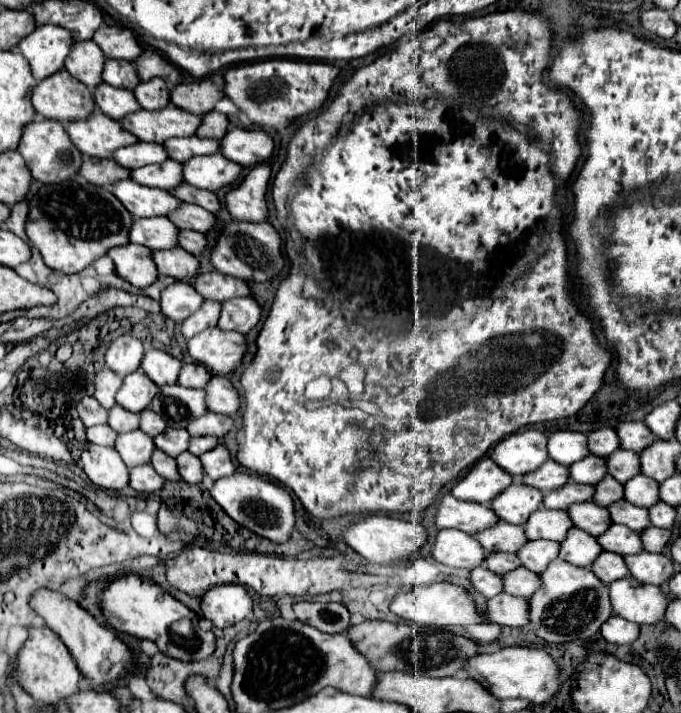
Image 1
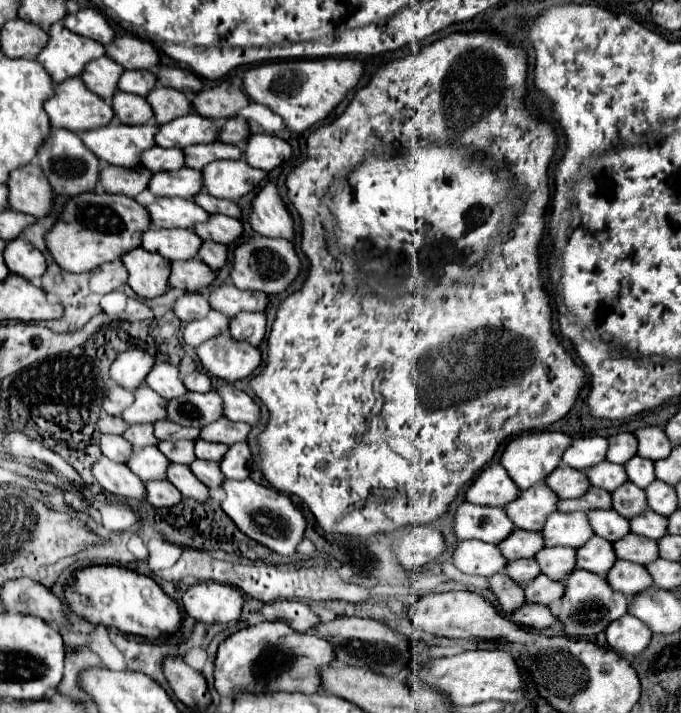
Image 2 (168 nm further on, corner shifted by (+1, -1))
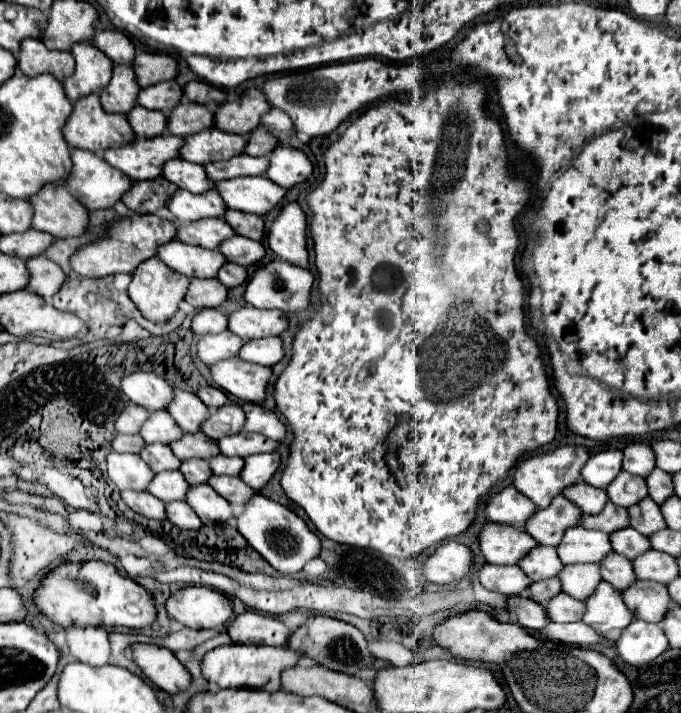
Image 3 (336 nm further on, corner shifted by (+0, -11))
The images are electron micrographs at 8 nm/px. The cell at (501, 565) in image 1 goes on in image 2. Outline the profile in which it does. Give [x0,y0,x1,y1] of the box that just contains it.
[504,560,540,586]

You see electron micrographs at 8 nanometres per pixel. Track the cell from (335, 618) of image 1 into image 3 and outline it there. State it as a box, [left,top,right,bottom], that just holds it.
[227,610,289,646]

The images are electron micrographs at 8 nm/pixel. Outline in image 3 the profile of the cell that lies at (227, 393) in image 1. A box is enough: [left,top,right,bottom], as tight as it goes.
[241,402,285,440]

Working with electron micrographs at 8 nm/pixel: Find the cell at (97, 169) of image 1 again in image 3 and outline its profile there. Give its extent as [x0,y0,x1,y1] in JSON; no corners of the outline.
[123,176,177,214]

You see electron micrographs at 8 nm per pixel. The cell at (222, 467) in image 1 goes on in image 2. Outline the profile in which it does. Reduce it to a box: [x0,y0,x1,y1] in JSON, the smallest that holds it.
[220,442,250,480]

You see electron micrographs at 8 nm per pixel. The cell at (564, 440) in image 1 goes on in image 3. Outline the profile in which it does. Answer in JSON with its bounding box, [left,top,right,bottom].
[581,450,623,488]

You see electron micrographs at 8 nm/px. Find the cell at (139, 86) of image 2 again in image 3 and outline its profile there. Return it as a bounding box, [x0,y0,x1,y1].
[137,80,183,112]

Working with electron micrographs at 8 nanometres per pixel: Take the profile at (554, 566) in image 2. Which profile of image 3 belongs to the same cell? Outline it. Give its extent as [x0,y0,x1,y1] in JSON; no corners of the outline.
[557,564,601,600]

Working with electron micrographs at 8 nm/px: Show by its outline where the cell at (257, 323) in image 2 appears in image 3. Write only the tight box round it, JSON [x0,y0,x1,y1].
[239,336,283,366]

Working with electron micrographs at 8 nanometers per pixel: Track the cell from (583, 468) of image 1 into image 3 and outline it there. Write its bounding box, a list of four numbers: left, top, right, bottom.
[605,472,647,508]

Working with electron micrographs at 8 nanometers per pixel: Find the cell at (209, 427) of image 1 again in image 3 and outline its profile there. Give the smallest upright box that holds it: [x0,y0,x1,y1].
[217,432,277,456]

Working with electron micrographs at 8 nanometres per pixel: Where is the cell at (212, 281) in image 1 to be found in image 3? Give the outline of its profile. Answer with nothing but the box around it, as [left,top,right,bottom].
[227,306,287,340]

